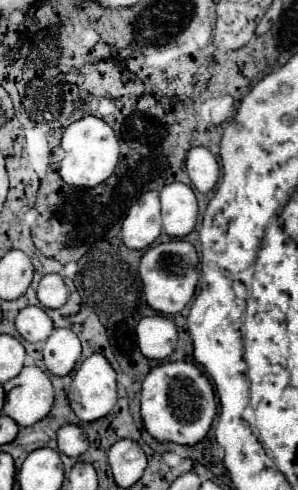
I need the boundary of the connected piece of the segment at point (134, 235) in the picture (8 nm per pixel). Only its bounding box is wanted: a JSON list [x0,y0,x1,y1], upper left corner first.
[121,191,161,249]

